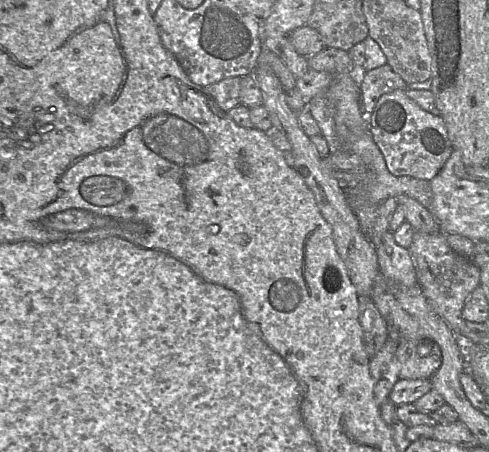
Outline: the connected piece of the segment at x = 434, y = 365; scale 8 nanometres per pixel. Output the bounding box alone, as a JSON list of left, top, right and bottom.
[396,339,440,379]

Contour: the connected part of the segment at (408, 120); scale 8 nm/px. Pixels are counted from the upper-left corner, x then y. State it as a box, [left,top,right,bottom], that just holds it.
[366,89,453,181]

